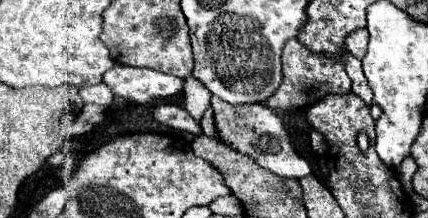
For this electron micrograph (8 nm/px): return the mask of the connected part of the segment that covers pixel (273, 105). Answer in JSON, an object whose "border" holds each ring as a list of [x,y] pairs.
{"border":[[[292,39],[284,45],[282,75],[284,79],[280,87],[276,89],[276,93],[264,101],[264,105],[274,111],[290,111],[296,107],[306,107],[330,93],[336,93],[336,95],[350,93],[350,77],[344,71],[342,59],[334,59],[328,53],[322,53],[322,55],[314,53],[306,45],[302,45],[298,39]]]}

